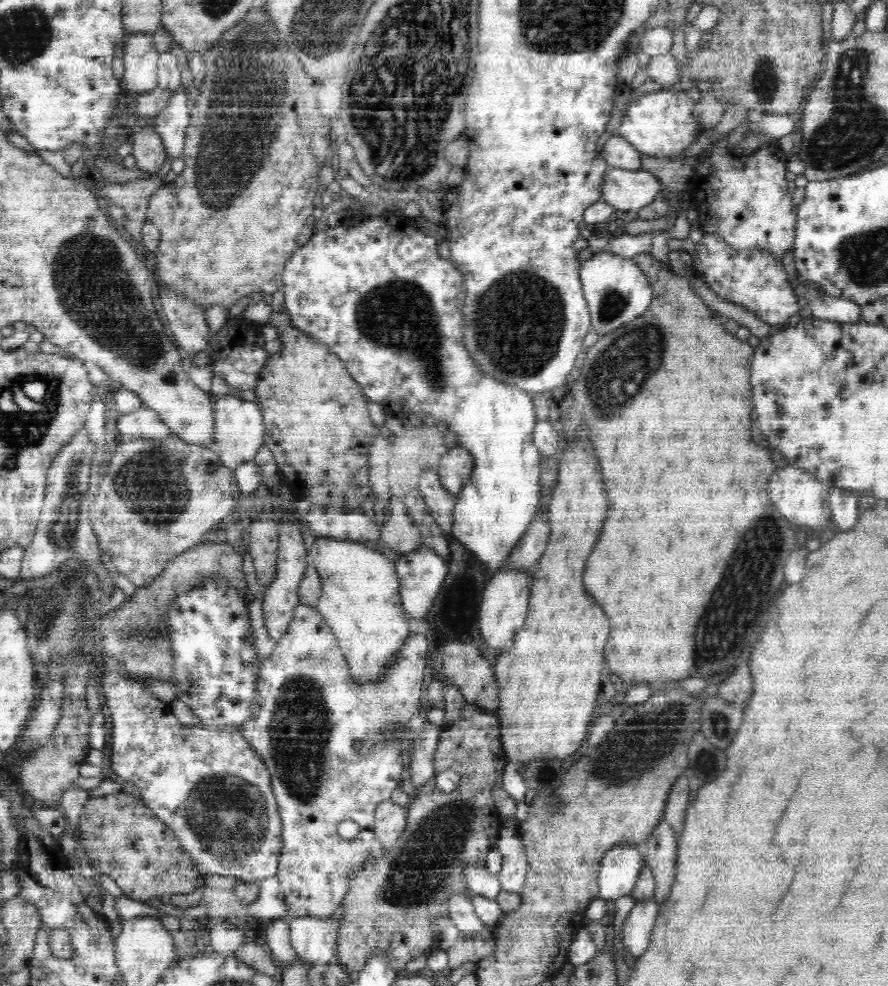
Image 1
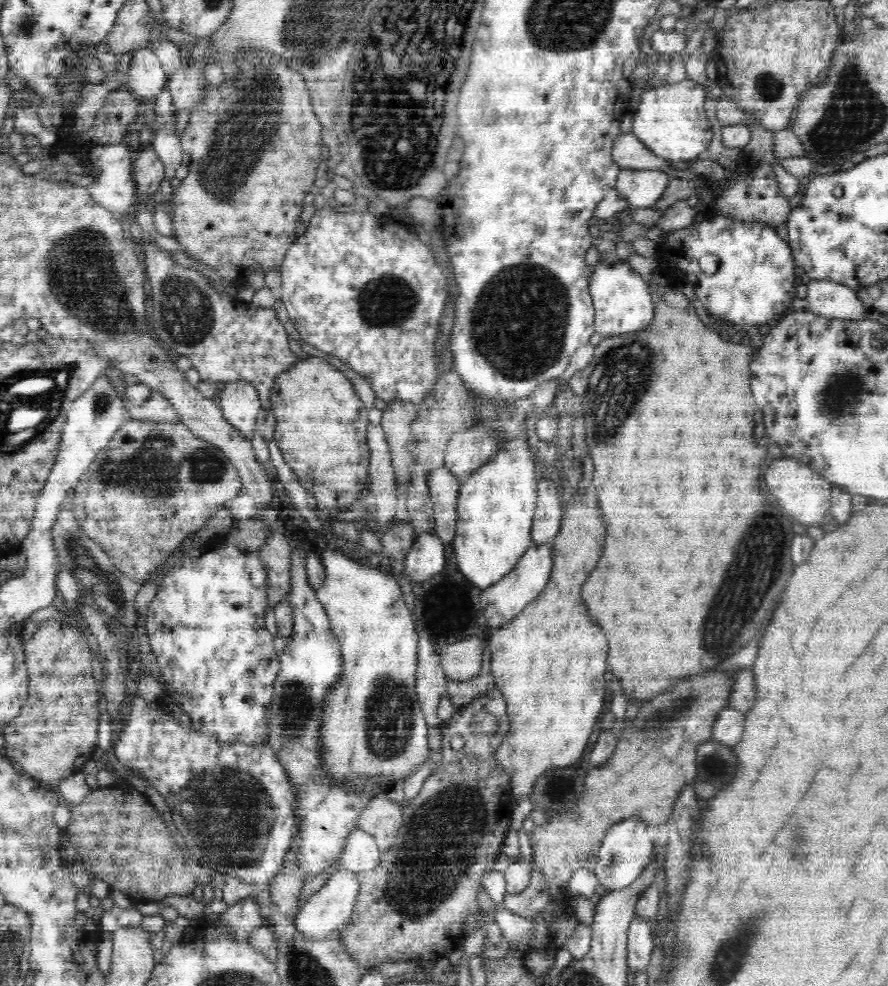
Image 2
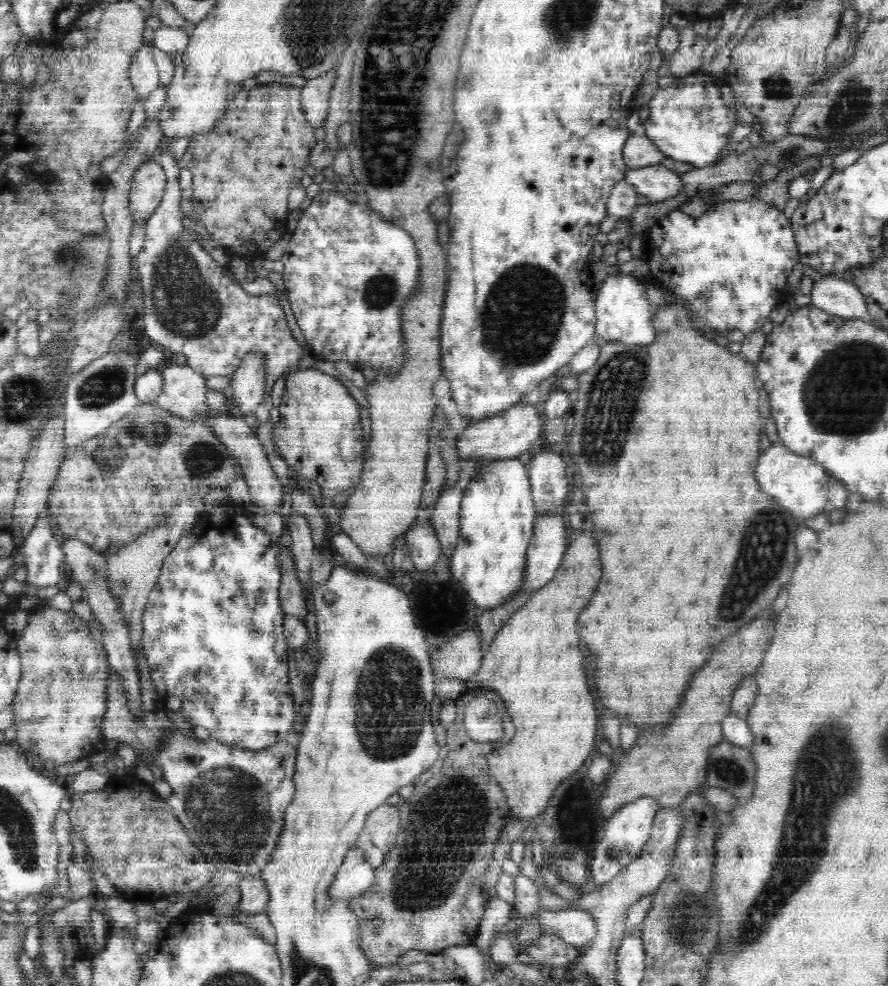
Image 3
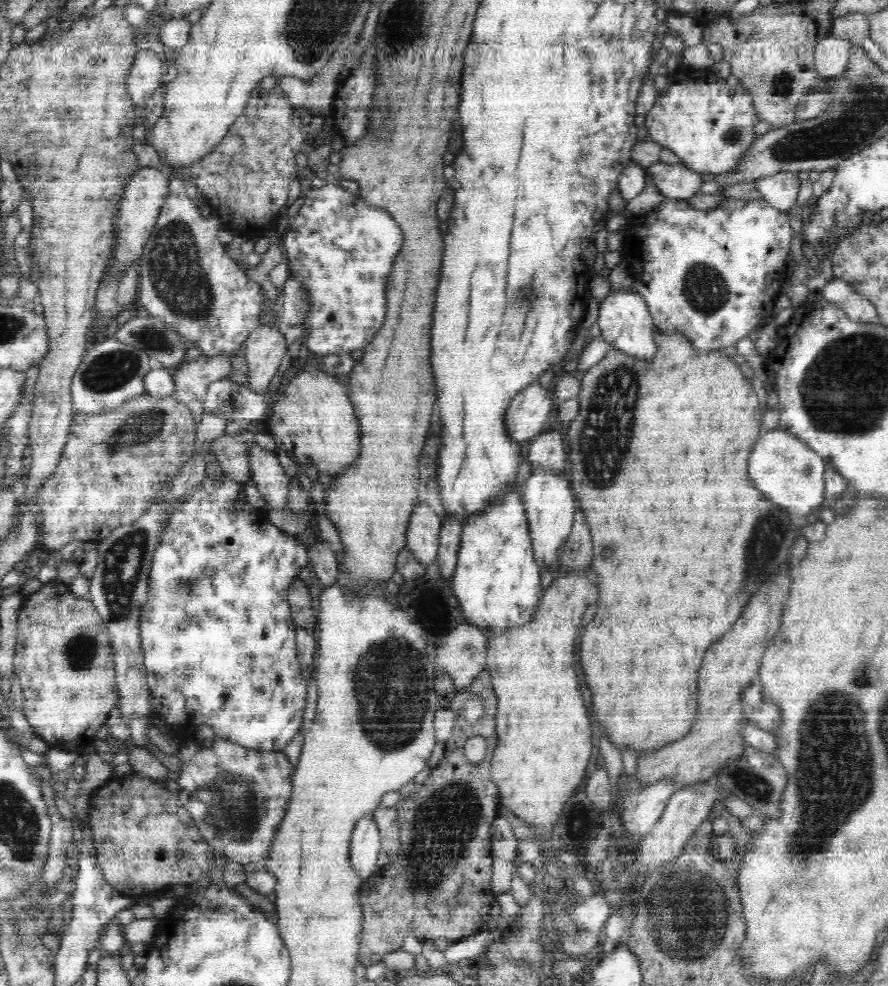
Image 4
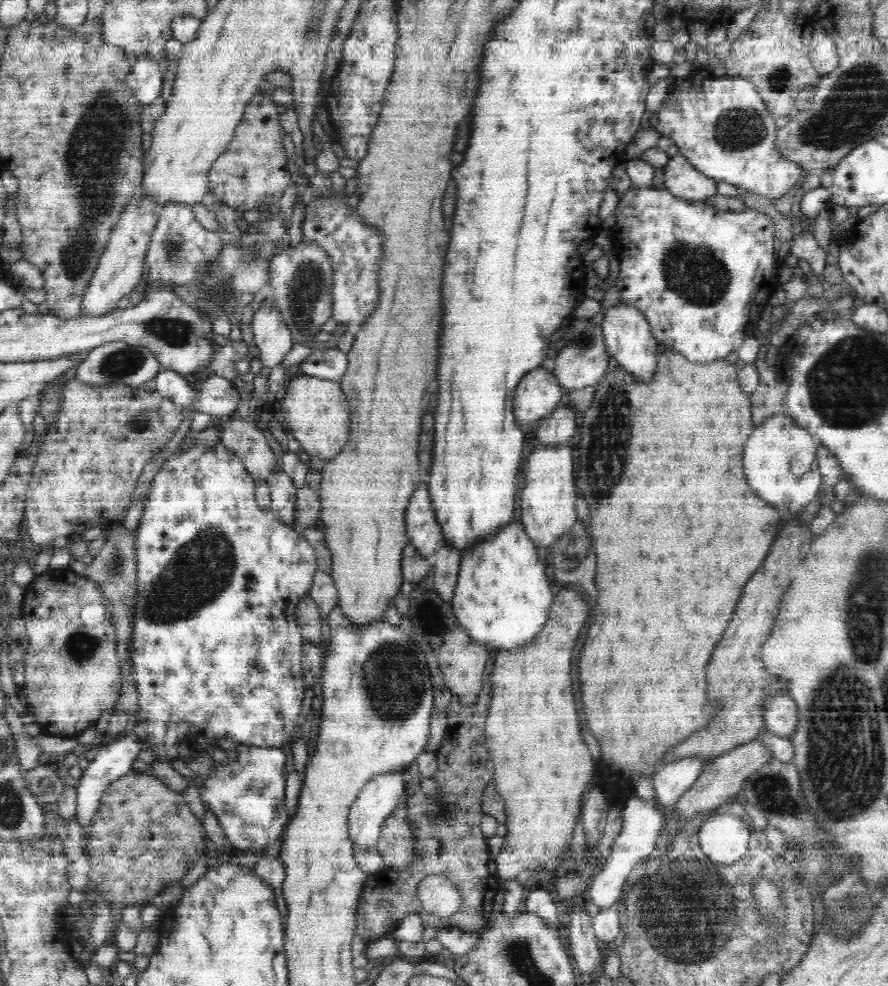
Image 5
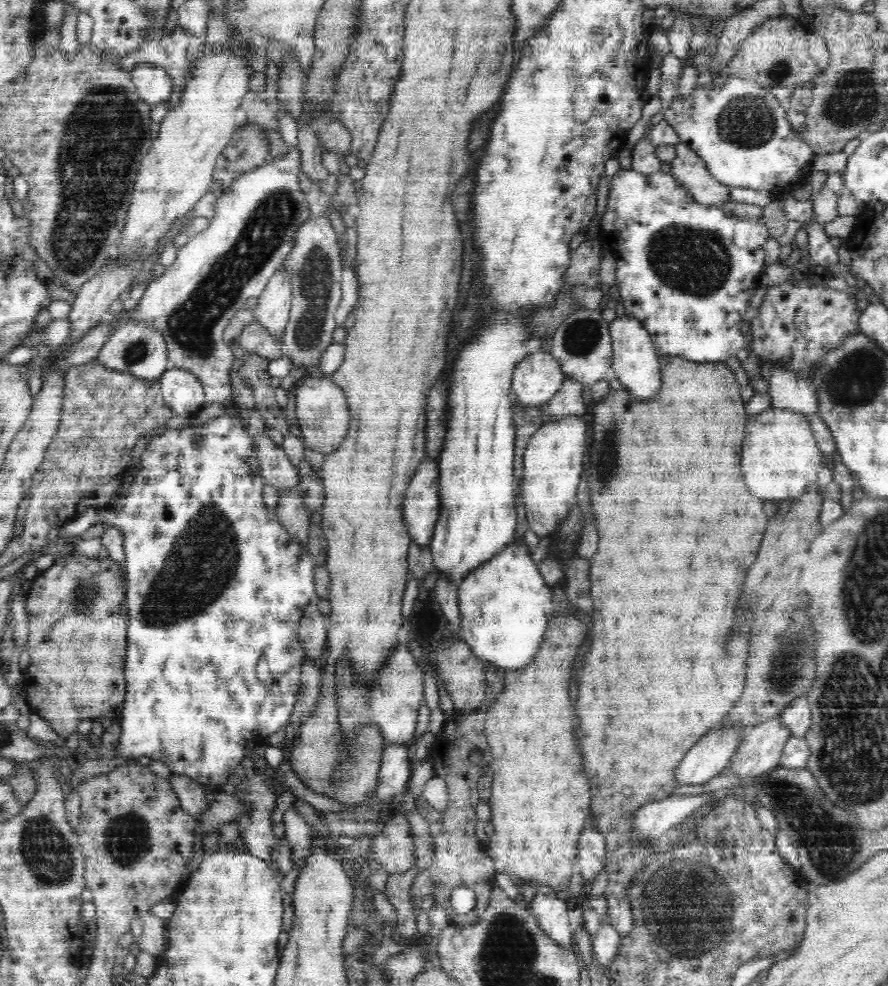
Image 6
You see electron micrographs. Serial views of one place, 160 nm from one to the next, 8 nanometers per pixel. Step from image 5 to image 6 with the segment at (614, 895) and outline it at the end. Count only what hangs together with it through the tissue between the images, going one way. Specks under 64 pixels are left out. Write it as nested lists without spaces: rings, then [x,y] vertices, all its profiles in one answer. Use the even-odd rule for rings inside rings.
[[[713,792],[672,796],[672,798],[644,804],[636,809],[632,830],[642,842],[652,842],[682,823],[694,810],[710,800],[714,800]]]

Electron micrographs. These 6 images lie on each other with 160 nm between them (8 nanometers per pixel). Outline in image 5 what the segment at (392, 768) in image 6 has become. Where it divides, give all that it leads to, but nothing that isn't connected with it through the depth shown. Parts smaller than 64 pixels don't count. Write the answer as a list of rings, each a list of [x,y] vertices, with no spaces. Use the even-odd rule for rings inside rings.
[[[393,769],[390,771],[382,771],[380,775],[374,775],[368,782],[364,782],[358,798],[354,800],[352,806],[349,806],[347,820],[349,840],[357,844],[360,849],[364,848],[373,851],[377,846],[382,824],[392,815],[394,808],[400,804],[402,796],[405,795],[408,784],[406,778],[407,776],[402,769]]]

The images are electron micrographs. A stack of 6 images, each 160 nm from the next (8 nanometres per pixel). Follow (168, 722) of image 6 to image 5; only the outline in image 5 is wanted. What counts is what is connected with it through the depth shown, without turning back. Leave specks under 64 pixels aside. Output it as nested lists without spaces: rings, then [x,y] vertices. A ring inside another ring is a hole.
[[[218,444],[212,450],[196,446],[186,454],[174,454],[168,458],[160,474],[154,478],[148,494],[148,506],[144,510],[144,518],[138,526],[138,562],[136,562],[136,600],[132,610],[133,641],[134,646],[134,668],[133,678],[135,686],[140,692],[140,722],[132,730],[130,736],[118,742],[114,741],[109,745],[100,748],[94,759],[83,772],[82,778],[78,781],[77,787],[77,809],[75,818],[82,827],[82,837],[88,842],[91,819],[93,818],[97,806],[100,803],[101,795],[111,782],[132,772],[132,760],[136,760],[138,752],[142,750],[142,744],[136,742],[138,738],[144,738],[150,748],[156,752],[156,760],[184,760],[192,758],[194,754],[206,750],[208,746],[216,744],[218,738],[230,738],[230,740],[242,740],[239,745],[258,747],[282,747],[291,743],[292,732],[296,728],[296,720],[300,716],[302,704],[305,698],[305,680],[303,675],[303,642],[304,638],[300,632],[298,621],[295,617],[295,610],[300,600],[308,594],[312,586],[314,573],[317,571],[314,548],[294,527],[281,523],[274,518],[274,513],[266,514],[266,509],[259,507],[256,502],[255,492],[258,481],[248,474],[243,459],[230,451],[226,445]]]

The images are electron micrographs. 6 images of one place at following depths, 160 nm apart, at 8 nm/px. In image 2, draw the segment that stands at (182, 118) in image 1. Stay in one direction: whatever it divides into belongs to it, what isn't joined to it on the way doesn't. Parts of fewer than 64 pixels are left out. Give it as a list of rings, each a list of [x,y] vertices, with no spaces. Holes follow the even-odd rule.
[[[165,85],[160,90],[160,94],[156,96],[154,114],[153,150],[164,163],[165,176],[171,180],[175,176],[176,168],[183,164],[183,153],[181,139],[176,134],[176,117],[174,116],[172,97]]]

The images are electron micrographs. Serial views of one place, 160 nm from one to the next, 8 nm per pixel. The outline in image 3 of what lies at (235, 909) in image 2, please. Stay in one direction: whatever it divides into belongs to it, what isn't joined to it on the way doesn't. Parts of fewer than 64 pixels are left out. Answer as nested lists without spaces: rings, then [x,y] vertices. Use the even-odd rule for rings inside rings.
[[[261,876],[245,877],[239,881],[242,902],[238,904],[236,913],[260,914],[265,910],[265,906],[269,902],[270,893],[266,889],[266,883]]]

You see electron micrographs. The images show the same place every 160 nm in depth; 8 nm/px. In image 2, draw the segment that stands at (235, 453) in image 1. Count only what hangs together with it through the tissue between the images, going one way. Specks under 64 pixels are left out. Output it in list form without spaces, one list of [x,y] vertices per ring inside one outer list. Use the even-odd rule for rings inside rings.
[[[248,380],[226,384],[224,390],[220,391],[218,403],[224,413],[224,419],[251,439],[256,430],[258,413],[262,408],[255,384]]]

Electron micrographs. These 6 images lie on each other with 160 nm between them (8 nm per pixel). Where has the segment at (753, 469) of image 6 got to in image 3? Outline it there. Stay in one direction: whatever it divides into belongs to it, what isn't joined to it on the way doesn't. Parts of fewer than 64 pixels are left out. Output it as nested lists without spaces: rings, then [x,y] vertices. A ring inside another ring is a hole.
[[[783,443],[772,444],[760,458],[756,466],[756,478],[760,482],[762,492],[770,494],[782,508],[788,508],[798,520],[812,518],[817,513],[827,512],[829,509],[830,476],[827,470],[814,458],[796,454],[788,450]]]

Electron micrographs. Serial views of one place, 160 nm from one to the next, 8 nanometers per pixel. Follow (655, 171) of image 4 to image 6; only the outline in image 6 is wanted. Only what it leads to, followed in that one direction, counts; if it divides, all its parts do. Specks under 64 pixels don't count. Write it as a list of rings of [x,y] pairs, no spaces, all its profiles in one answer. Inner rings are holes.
[[[682,142],[676,144],[675,148],[677,155],[669,162],[670,173],[691,191],[696,202],[704,206],[720,206],[723,202],[732,200],[731,188],[718,182],[696,151]]]

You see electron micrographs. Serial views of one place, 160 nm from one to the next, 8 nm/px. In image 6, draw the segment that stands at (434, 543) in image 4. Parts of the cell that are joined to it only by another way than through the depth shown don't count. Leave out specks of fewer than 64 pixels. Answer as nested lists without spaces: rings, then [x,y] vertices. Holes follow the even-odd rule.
[[[426,456],[410,480],[404,500],[404,522],[412,543],[429,545],[439,520],[441,503],[440,457]]]

